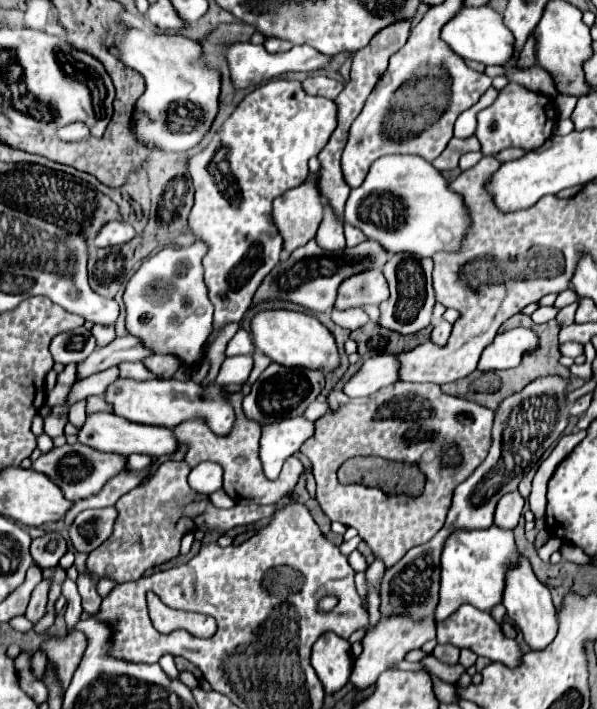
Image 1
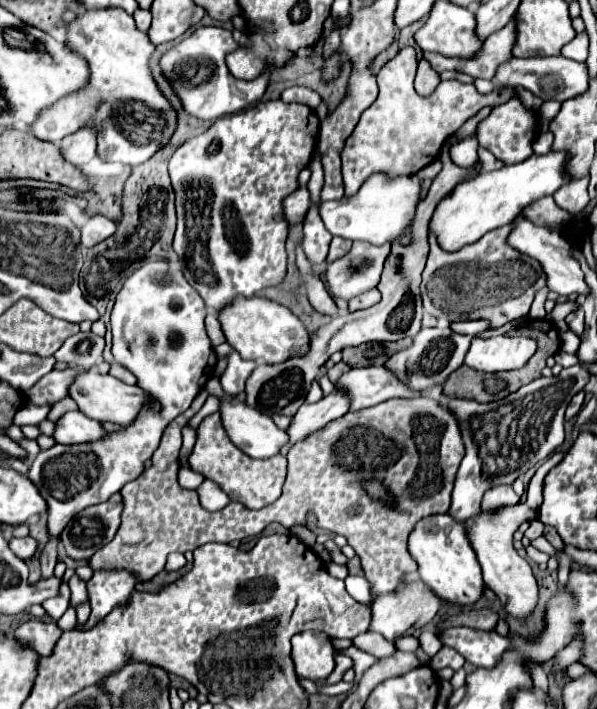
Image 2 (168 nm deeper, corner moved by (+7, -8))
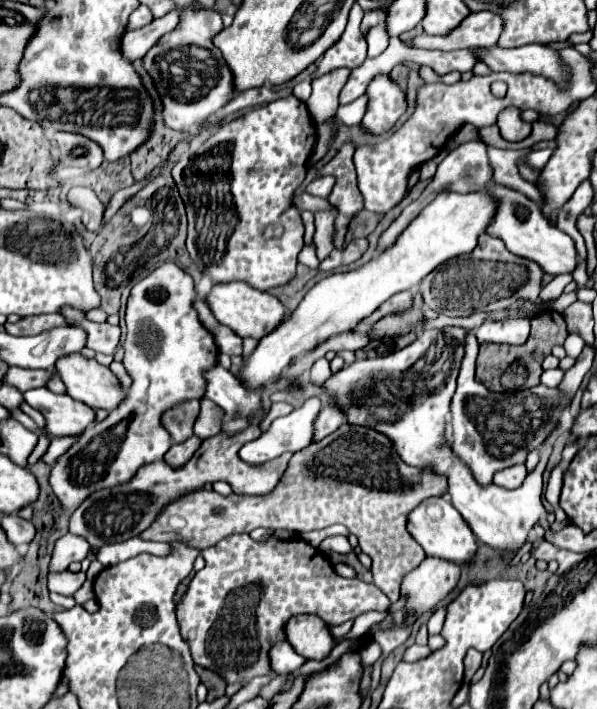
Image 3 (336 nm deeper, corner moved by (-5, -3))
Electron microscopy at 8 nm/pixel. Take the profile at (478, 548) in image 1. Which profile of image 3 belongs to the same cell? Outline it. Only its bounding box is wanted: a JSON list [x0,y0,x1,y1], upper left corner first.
[408,497,478,565]

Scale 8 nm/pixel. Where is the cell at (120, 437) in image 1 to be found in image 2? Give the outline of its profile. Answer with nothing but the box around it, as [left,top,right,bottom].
[52,410,104,444]

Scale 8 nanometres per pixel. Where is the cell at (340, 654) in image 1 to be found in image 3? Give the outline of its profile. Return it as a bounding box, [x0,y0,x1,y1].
[286,615,336,661]

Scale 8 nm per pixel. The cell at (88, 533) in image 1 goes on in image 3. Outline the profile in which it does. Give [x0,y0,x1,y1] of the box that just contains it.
[70,427,292,547]

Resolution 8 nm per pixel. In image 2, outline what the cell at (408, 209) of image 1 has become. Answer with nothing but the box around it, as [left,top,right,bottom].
[318,174,420,246]

